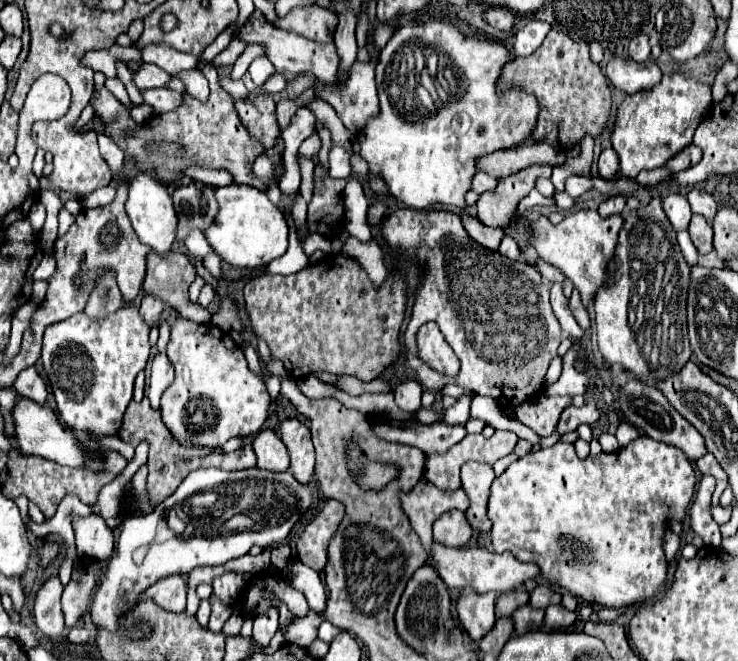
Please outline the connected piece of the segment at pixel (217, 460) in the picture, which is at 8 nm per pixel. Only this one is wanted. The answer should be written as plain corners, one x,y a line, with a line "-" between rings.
145,397
141,403
131,401
127,405
127,411
123,415
123,423
117,431
119,439
125,443
131,443
133,447
139,445
141,441
147,441
149,445
149,477
147,477
147,495
151,505
161,503
161,499
165,499
167,495
171,495
177,485
185,479
185,475
189,471
201,469
201,467
217,467
217,469
225,469
225,471
237,471
237,469
249,469
255,467
255,451
253,447
247,443
243,447
239,447
233,453
223,453
221,449
209,449
209,447
185,447
179,439
175,439
171,435
171,431
167,429
167,425
161,419
161,411
153,409
149,399

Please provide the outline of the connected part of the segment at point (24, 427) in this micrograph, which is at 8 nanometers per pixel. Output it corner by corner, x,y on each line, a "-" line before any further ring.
19,397
13,405
13,425
15,425
15,437
17,445
25,455
37,455
49,461
55,461
59,465
67,467
79,467
85,463
83,449
77,445
77,437
63,425
59,425
55,411
49,405
39,405
35,401
29,401
25,397

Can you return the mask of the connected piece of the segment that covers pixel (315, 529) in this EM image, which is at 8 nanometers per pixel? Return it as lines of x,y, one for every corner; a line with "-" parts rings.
329,499
323,507
323,511
313,519
313,523
303,531
297,551
301,563
321,571
327,563
327,547
333,535
337,533
339,523
343,521
345,505
337,499

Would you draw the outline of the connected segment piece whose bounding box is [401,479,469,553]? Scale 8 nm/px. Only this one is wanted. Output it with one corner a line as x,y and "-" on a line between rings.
423,479
413,487
413,491
401,493
401,503
413,531
419,535
421,545
427,553
433,547
431,523
449,509
465,511
469,507
469,499
463,489
441,491
433,483
425,483

